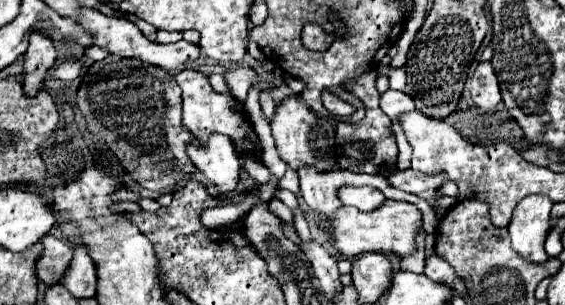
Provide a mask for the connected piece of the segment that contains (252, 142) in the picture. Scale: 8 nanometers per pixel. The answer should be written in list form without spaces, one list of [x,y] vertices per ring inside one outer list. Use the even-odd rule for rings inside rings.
[[[182,71],[176,75],[176,81],[182,87],[182,95],[184,95],[184,103],[182,103],[184,125],[194,133],[196,139],[200,139],[204,143],[204,141],[208,141],[208,137],[212,133],[222,133],[222,135],[228,135],[232,139],[232,143],[236,143],[236,153],[238,153],[242,165],[246,163],[248,157],[260,159],[262,143],[260,143],[248,115],[244,111],[236,109],[232,95],[214,93],[214,89],[208,83],[208,77],[198,71]]]

